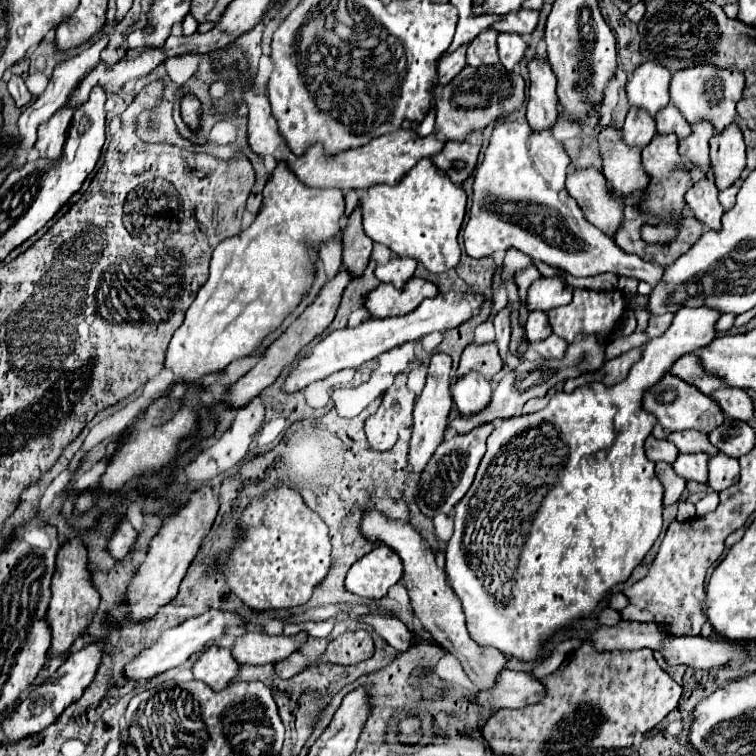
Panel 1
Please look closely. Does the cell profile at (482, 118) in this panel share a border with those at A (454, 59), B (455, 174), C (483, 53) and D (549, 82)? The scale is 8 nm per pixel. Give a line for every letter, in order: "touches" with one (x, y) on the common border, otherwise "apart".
A: touches (453, 78)
B: touches (466, 136)
C: touches (482, 64)
D: touches (526, 95)

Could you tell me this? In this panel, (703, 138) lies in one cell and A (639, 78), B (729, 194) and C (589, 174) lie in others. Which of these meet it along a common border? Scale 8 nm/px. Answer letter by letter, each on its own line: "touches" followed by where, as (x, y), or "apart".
A: apart
B: apart
C: apart

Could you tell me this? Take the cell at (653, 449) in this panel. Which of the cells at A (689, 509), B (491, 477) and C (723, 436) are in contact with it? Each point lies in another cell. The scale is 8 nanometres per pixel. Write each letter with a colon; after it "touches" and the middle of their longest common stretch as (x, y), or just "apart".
A: apart
B: touches (644, 451)
C: apart

